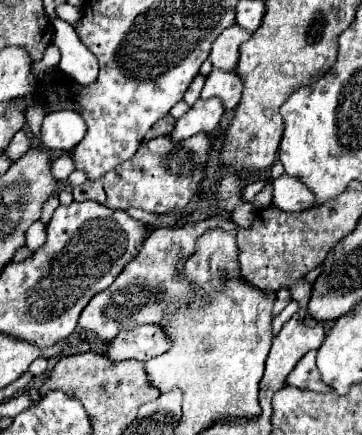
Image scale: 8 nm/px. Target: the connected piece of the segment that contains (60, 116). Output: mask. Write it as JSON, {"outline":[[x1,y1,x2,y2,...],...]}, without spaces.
{"outline":[[56,110,46,114,40,134,34,138,36,146,48,152,68,152,84,136,84,120,74,110]]}

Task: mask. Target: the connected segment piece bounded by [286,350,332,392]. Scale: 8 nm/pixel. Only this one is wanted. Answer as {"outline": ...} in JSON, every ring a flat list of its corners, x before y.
{"outline":[[316,350,306,352,302,356,302,360,290,372,286,384,302,388,302,390,312,390,312,392,328,392,328,390,332,390,332,388,328,388,328,384,324,384,320,380,320,372,316,368]]}

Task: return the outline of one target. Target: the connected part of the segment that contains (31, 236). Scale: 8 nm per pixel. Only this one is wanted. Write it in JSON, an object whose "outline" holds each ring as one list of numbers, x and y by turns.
{"outline":[[38,220,34,222,25,233,25,246,37,250,46,242,46,225]]}

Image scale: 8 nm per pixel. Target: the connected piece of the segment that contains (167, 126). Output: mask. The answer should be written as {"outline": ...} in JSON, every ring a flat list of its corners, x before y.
{"outline":[[164,116,164,118,160,118,160,120,146,132,146,140,156,138,156,136,166,136,168,132,172,132,174,122,176,122,176,120,174,120,172,116]]}

